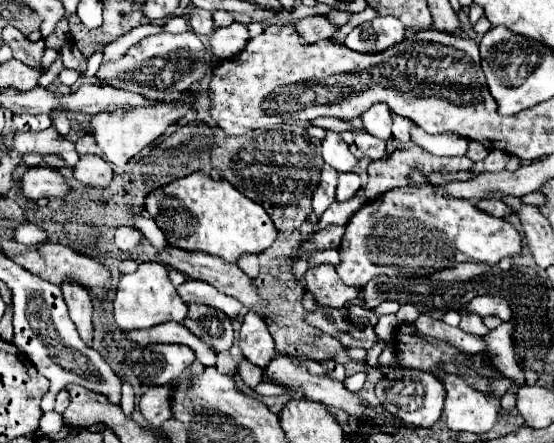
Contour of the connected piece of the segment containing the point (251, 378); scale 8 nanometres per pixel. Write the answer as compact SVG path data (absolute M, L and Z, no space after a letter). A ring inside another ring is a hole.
M244 359L238 365L238 373L240 373L242 381L248 383L250 387L254 387L254 385L258 385L262 381L262 369L258 369L256 365L252 365L252 363L244 361Z

